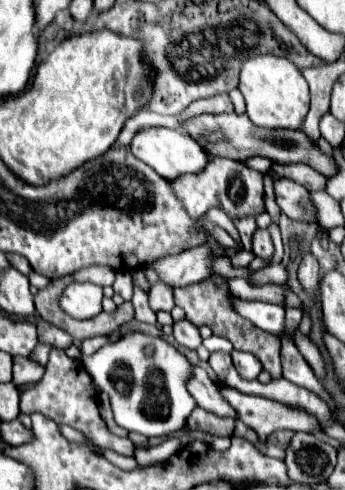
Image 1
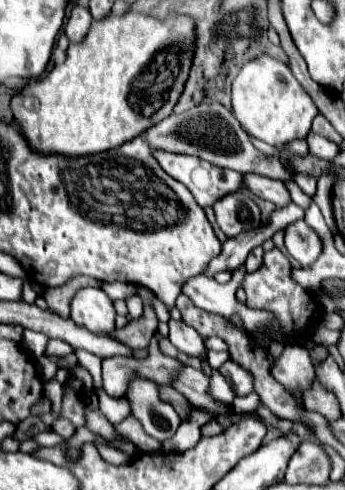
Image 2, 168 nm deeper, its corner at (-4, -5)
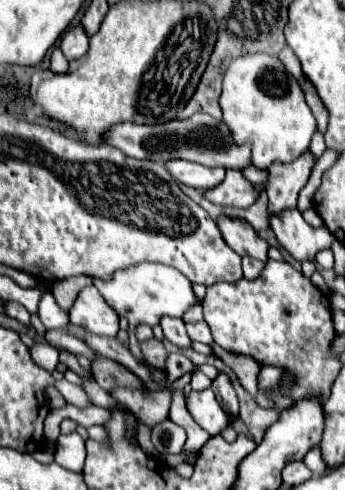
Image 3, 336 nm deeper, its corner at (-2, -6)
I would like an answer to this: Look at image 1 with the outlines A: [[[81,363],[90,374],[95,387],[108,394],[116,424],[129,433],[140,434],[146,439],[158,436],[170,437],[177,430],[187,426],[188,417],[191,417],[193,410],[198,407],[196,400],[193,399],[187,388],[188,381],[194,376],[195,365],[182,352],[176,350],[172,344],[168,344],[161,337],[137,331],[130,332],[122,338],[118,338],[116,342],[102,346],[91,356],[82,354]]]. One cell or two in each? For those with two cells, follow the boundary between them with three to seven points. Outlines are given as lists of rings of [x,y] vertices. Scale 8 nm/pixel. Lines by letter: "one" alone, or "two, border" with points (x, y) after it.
A: one

